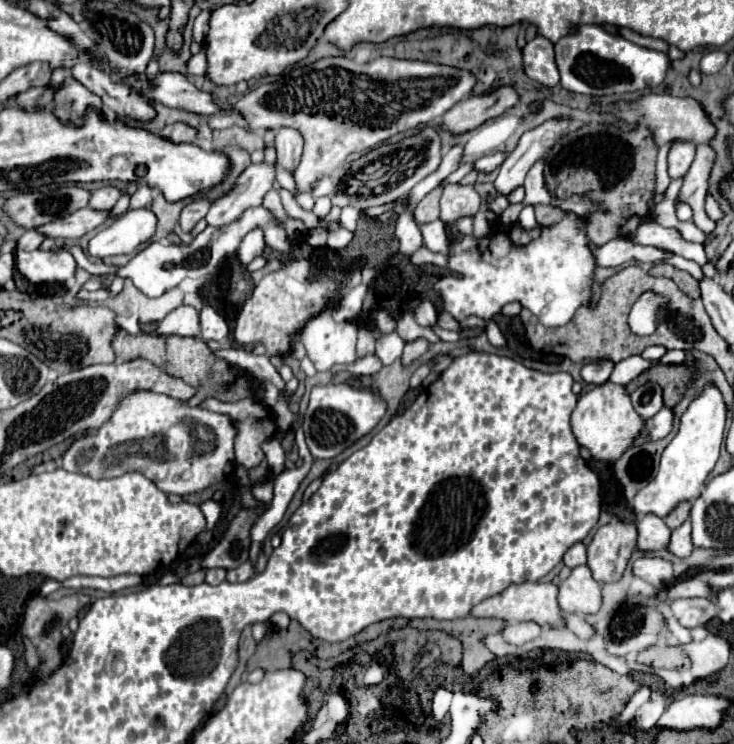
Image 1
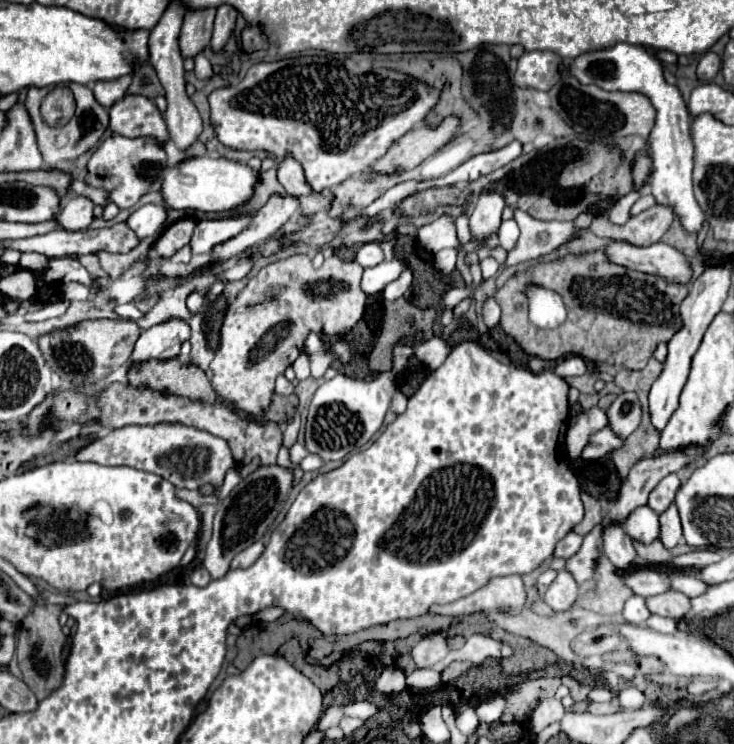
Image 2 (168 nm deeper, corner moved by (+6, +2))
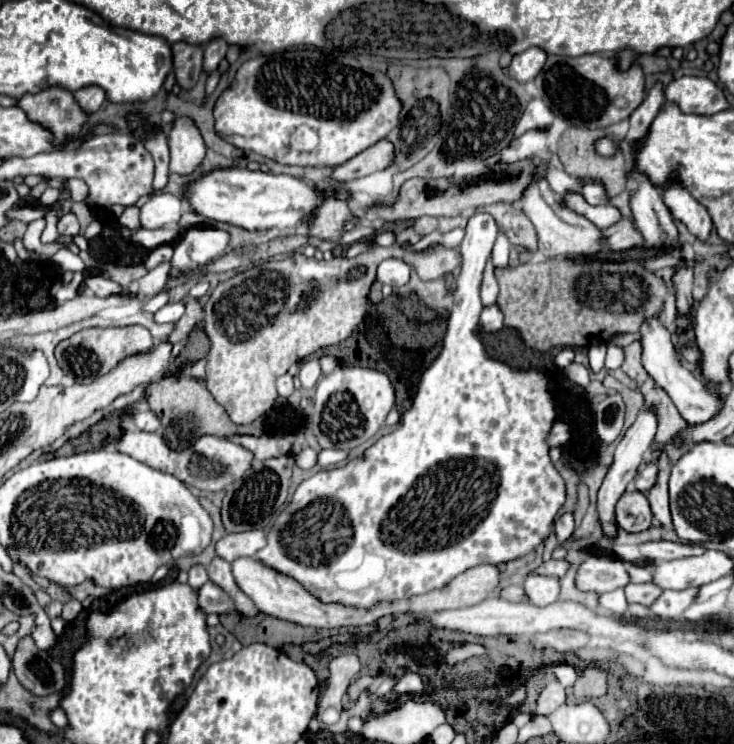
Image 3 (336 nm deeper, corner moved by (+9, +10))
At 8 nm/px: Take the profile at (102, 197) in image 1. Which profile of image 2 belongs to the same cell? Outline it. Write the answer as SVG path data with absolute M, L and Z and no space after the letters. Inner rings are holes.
M73 197L69 199L59 215L59 223L67 231L83 231L93 221L93 207L95 203L89 197Z

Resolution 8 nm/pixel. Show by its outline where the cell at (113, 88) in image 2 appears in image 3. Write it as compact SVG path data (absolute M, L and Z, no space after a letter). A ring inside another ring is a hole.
M84 87L84 89L78 89L78 91L74 91L72 93L74 95L74 99L76 99L76 103L90 115L90 113L94 113L94 111L98 111L100 109L100 105L102 105L102 101L104 101L104 91L100 89L100 87Z

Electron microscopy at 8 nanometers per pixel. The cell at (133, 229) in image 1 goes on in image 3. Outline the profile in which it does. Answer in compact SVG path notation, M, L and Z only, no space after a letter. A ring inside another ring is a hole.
M172 193L154 195L140 213L140 223L144 229L160 229L166 223L178 223L182 217L182 199Z

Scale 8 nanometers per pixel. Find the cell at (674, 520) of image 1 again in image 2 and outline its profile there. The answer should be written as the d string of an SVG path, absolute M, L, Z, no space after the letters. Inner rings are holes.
M671 473L671 475L663 477L663 479L659 481L659 485L651 491L647 505L649 505L655 513L663 513L663 511L675 501L675 493L677 493L679 487L681 487L681 481L679 481L677 473Z

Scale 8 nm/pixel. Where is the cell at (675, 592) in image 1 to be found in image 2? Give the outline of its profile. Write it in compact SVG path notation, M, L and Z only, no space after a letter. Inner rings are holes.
M641 567L641 569L633 569L623 573L627 585L633 589L633 593L641 595L641 597L653 597L653 595L661 595L665 591L671 591L671 579L659 571Z

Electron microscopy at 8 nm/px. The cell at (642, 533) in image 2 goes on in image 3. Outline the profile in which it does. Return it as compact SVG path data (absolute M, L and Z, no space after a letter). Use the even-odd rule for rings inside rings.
M626 491L616 503L616 523L628 533L648 529L652 525L648 499L638 491Z

